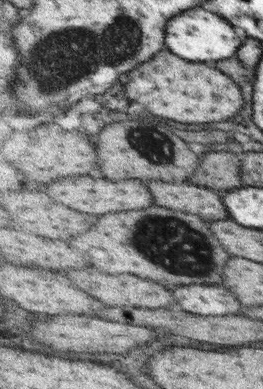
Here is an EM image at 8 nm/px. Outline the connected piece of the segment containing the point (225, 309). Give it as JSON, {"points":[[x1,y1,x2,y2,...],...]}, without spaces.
{"points":[[187,285,173,291,173,297,183,311,195,315,229,315,241,309,241,303,229,289,215,285]]}

